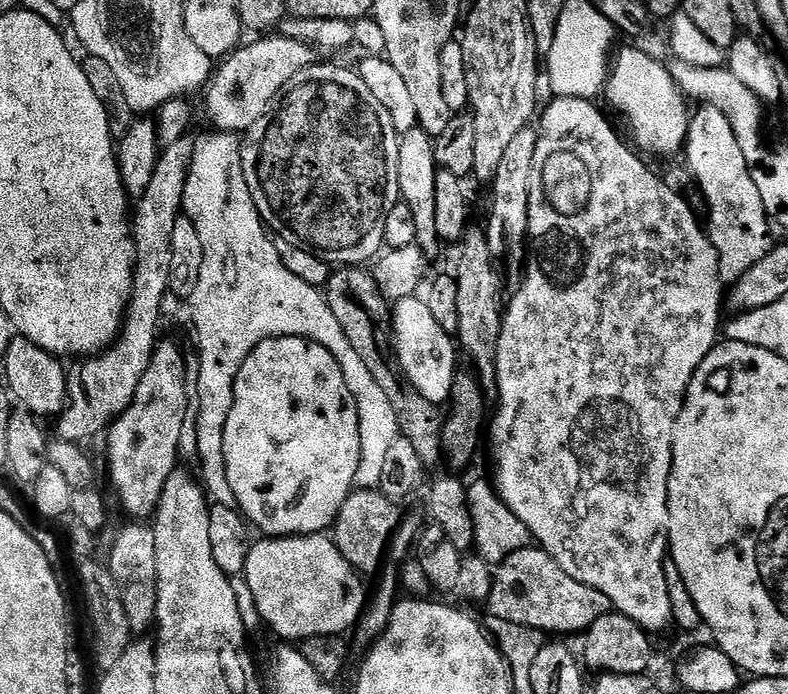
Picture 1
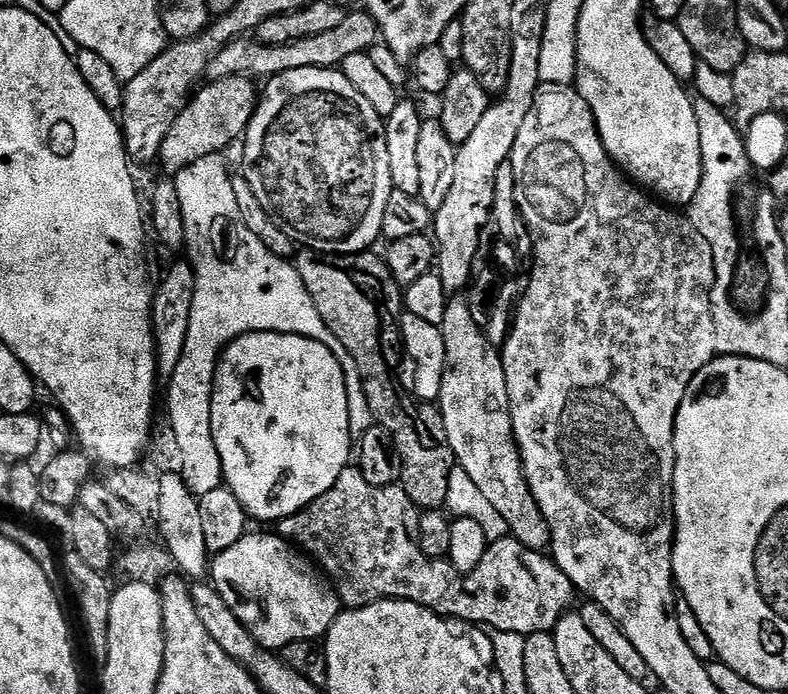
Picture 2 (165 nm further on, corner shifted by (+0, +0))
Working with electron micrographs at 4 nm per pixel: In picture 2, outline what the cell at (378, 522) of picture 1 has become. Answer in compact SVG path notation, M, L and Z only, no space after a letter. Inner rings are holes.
M350 466L322 498L304 511L279 521L278 532L289 542L304 544L303 551L319 565L324 576L334 582L341 605L348 608L361 608L378 600L409 600L439 616L462 620L469 626L485 624L492 632L513 632L525 637L536 632L552 632L556 623L573 607L574 589L570 578L551 555L522 546L522 542L507 535L491 541L482 562L472 573L464 575L447 559L431 560L420 549L416 540L417 519L418 509L403 486L379 488L366 482L359 467Z

